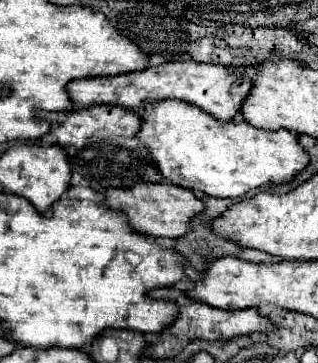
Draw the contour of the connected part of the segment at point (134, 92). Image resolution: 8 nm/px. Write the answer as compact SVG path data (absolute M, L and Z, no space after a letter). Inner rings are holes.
M176 61L162 63L154 67L146 67L142 71L122 73L116 77L90 77L90 79L74 79L68 83L68 95L76 107L90 107L98 103L120 105L124 109L142 109L146 103L156 99L180 99L192 105L198 105L208 115L230 121L240 111L240 103L248 95L252 81L244 75L236 75L222 65L206 65L196 61Z

